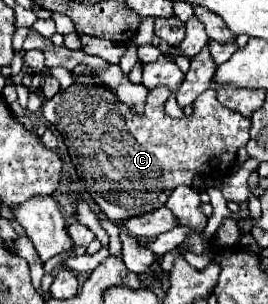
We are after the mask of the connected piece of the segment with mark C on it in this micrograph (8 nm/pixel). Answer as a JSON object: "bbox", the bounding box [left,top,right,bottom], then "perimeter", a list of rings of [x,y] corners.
{"bbox":[43,83,251,223],"perimeter":[[[73,83],[65,91],[61,89],[53,99],[49,99],[43,105],[45,119],[55,125],[55,129],[61,133],[71,161],[75,165],[75,171],[79,179],[83,181],[87,193],[91,199],[101,207],[101,211],[111,219],[113,223],[119,223],[123,219],[129,219],[133,215],[143,215],[149,211],[155,211],[157,207],[163,207],[169,199],[171,191],[177,185],[191,185],[193,177],[213,177],[219,179],[229,173],[229,169],[237,163],[237,149],[245,147],[249,141],[249,129],[251,119],[237,115],[235,111],[229,111],[227,107],[221,107],[215,99],[215,91],[207,89],[195,99],[195,109],[187,117],[171,119],[165,113],[165,101],[169,98],[170,91],[165,87],[151,89],[145,99],[145,111],[135,113],[131,107],[121,103],[109,89],[99,85],[87,85],[87,83]]]}

